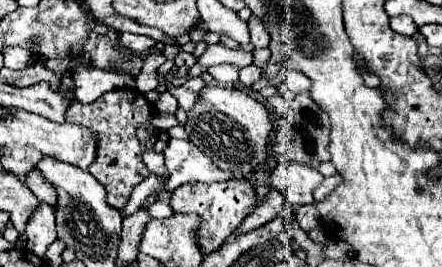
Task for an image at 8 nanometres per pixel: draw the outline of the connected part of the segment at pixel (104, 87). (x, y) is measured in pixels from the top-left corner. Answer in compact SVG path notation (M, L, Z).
M80 64L72 72L74 78L74 92L76 100L90 104L104 92L110 92L112 88L124 88L124 86L134 86L134 78L126 74L116 74L108 72L102 68L94 68L88 64Z

